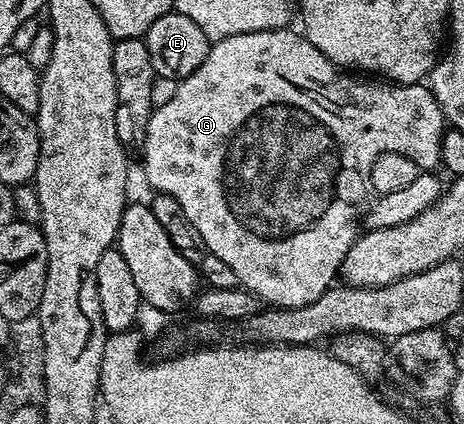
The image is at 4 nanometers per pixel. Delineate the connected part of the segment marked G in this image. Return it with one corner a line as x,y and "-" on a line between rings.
291,27
275,28
250,34
234,34
230,38
215,41
209,47
202,66
198,66
194,74
177,83
170,102
153,107
142,149
144,176
148,179
149,186
156,188
152,190
161,196
174,198
174,202
182,206
186,218
190,218
194,230
198,230
205,249
222,258
222,262
226,262
234,269
234,274
238,274
239,287
254,293
257,301
274,308
306,306
333,287
342,262
358,235
356,172
367,174
370,166
374,166
374,158
384,152
401,152
416,164
417,169
435,169
440,164
442,138
446,131
444,115
431,88
423,83
394,84
380,78
357,78
331,64
299,31
292,31

